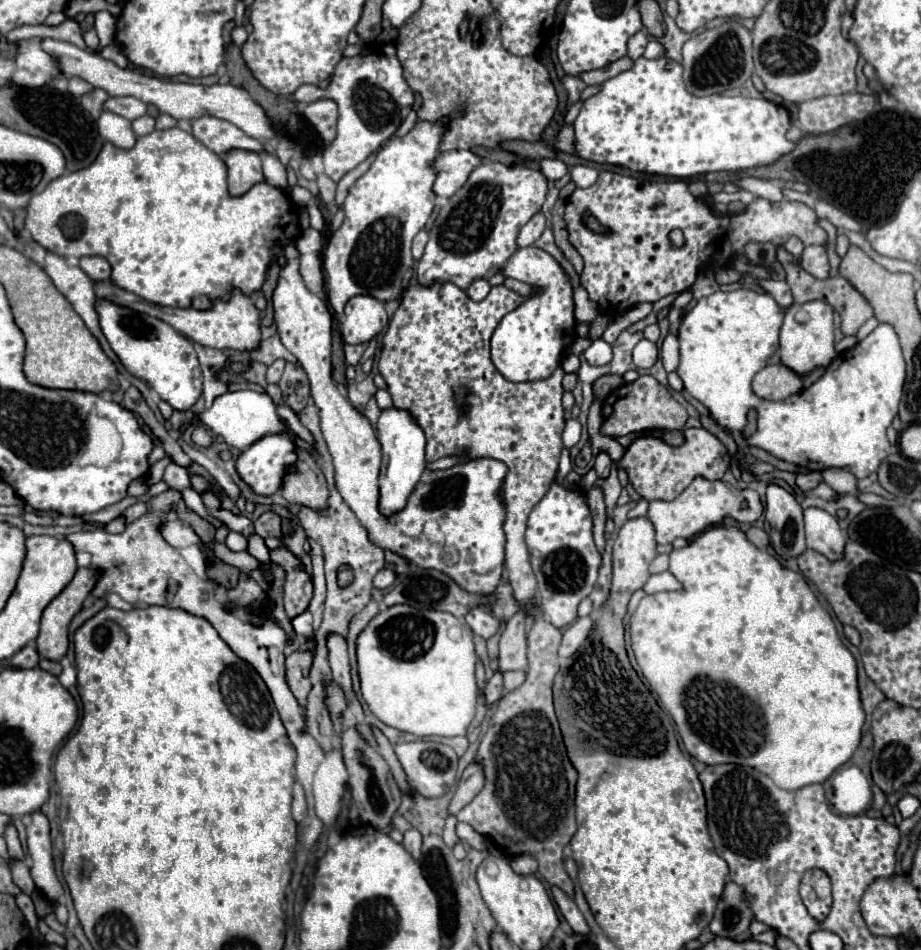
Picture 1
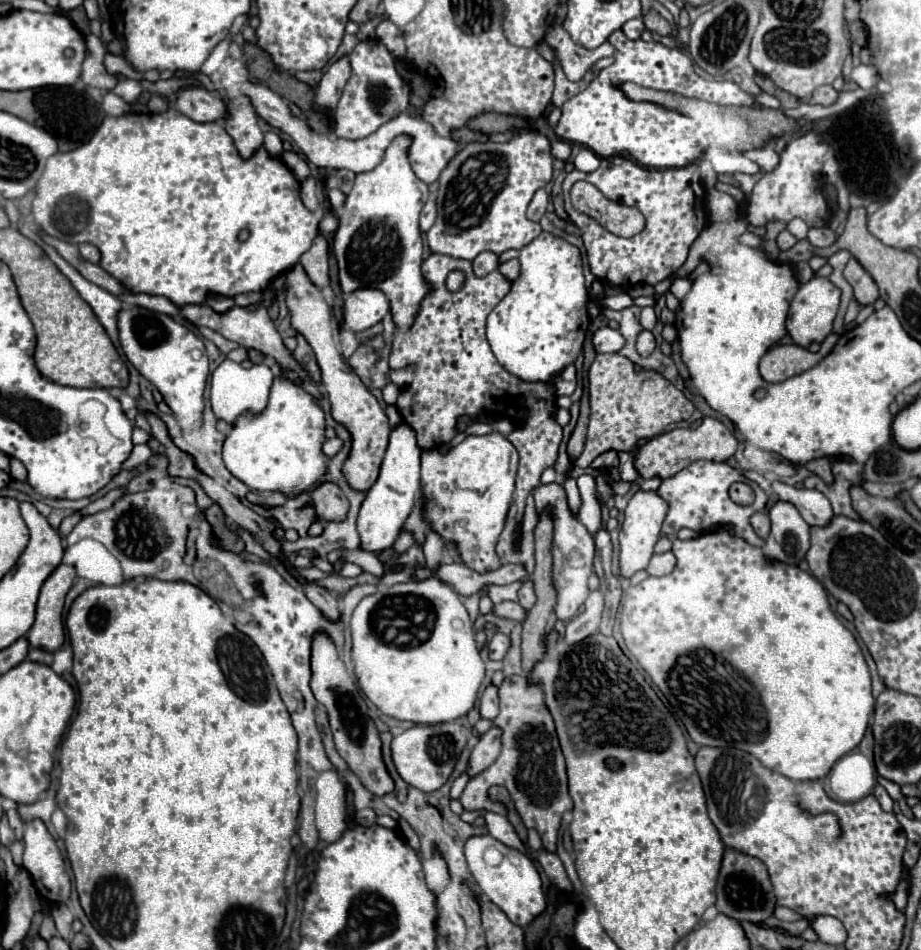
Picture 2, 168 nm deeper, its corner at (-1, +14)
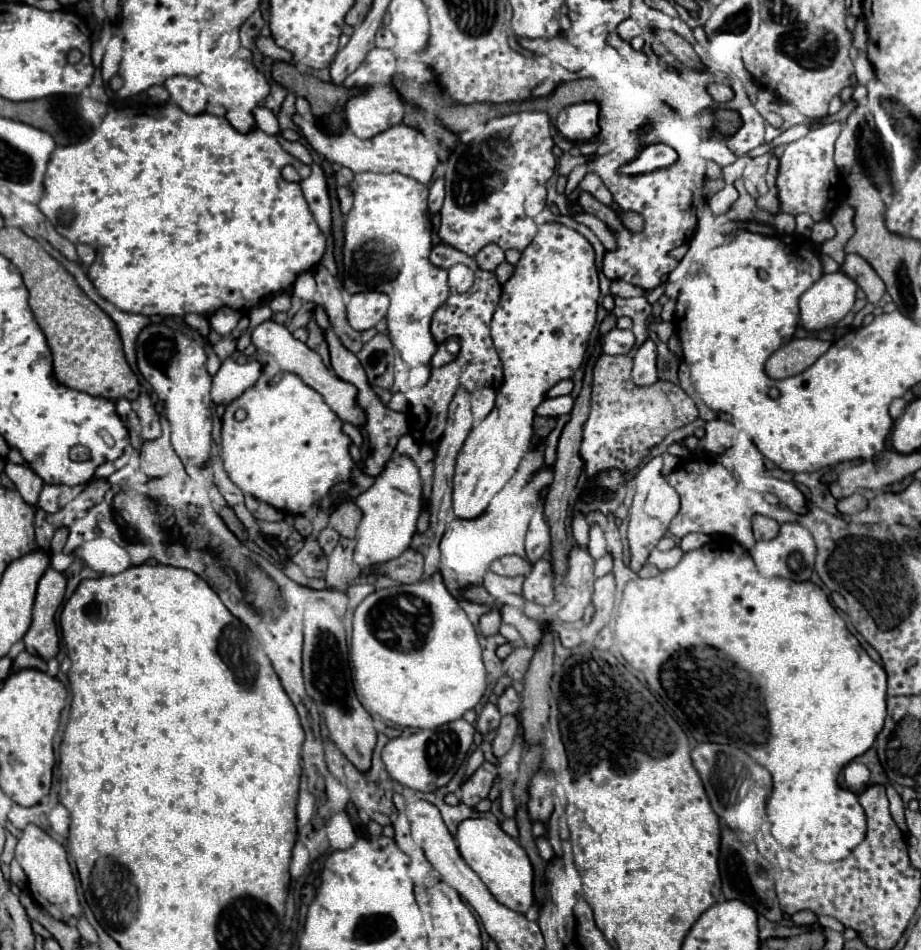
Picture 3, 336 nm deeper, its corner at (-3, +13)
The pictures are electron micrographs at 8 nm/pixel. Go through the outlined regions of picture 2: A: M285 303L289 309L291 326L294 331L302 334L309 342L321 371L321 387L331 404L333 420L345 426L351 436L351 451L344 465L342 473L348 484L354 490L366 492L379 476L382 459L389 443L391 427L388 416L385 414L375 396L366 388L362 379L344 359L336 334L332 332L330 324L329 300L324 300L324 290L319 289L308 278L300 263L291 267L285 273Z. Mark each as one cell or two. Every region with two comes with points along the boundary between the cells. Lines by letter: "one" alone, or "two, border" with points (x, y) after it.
A: one

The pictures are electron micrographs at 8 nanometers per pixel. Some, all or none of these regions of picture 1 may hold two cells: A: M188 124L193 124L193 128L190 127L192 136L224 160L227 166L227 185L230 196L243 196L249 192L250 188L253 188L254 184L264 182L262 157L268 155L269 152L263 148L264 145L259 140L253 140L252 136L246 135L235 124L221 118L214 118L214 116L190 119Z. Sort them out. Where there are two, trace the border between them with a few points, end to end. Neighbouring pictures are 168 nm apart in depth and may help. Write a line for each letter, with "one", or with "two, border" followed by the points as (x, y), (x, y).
A: two, border (223, 157), (234, 148), (256, 152), (261, 157)

